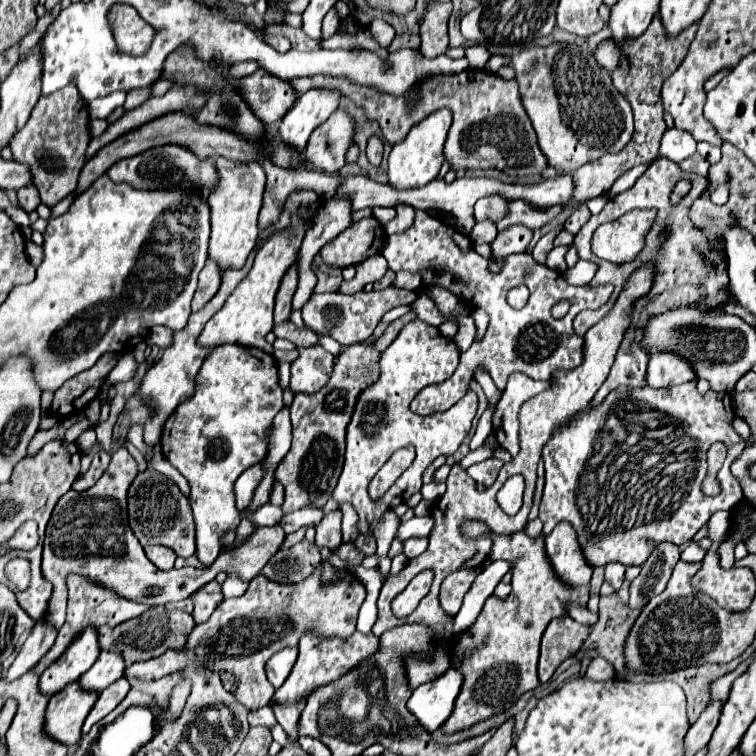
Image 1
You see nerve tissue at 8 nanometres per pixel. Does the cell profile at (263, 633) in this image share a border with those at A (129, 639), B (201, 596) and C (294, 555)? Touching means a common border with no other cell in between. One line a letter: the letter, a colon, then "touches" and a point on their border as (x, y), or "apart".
A: touches (165, 650)
B: touches (211, 614)
C: touches (292, 581)

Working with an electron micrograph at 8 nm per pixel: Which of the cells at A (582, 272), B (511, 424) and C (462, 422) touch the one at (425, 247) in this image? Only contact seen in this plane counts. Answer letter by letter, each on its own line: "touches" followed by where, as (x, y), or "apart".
A: touches (572, 284)
B: touches (526, 376)
C: touches (436, 383)

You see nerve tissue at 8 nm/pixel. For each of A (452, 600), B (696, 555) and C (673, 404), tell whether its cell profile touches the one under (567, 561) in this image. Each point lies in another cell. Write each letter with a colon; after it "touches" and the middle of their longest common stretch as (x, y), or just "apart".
A: apart
B: apart
C: touches (576, 538)

